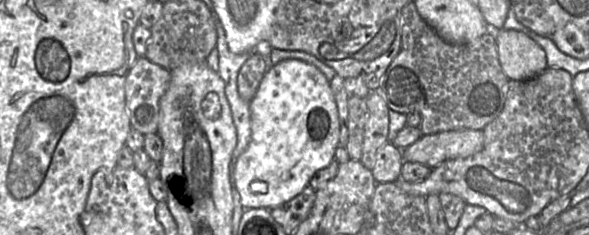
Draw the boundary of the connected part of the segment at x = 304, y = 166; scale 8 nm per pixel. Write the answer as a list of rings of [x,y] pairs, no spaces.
[[[286,59],[266,70],[249,109],[251,138],[236,161],[235,185],[245,210],[271,210],[299,195],[312,176],[335,159],[340,134],[337,105],[328,79],[318,68],[298,59]]]

